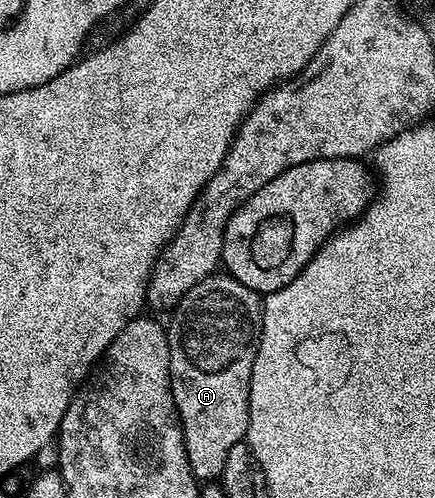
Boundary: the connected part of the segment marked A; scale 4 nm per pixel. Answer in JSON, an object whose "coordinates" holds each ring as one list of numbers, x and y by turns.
{"coordinates":[[215,273,204,277,204,281,200,281,200,285,192,285,192,289,188,289,188,293,184,293,182,300,173,307,170,317,170,323,168,322,168,330,166,332,166,340,170,346,170,384,174,394,174,404,178,410,178,419,182,422,182,436,184,437,184,445,188,453,188,465,192,469,195,479,199,481,214,481,221,476,224,469,224,461,228,461,228,452,232,450,232,445,243,442,246,437,250,382,252,381,252,361,256,361,258,342,262,336,262,299,259,292,248,289,240,281,236,281,233,275,229,273]]}

